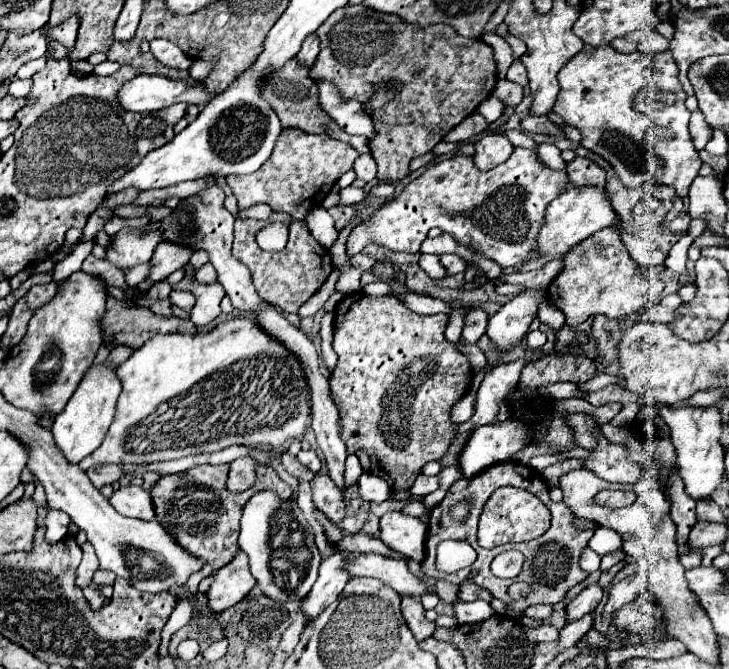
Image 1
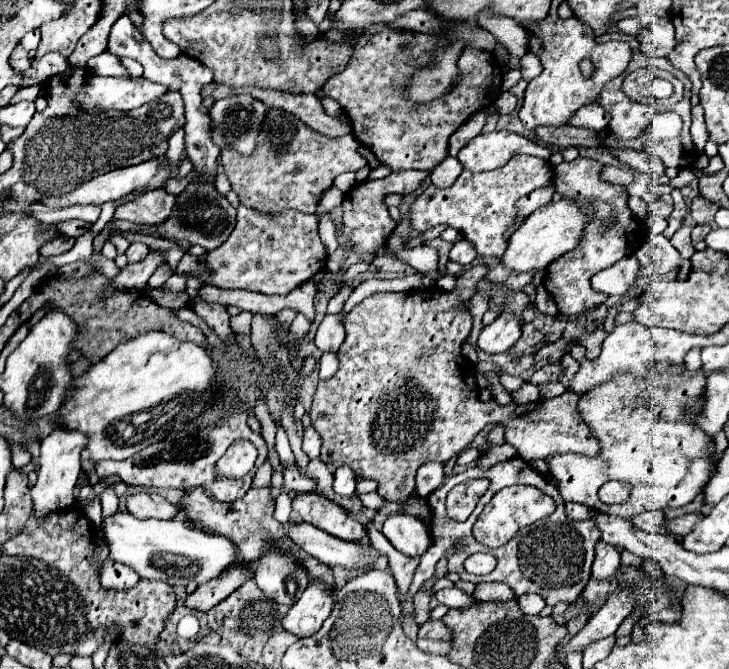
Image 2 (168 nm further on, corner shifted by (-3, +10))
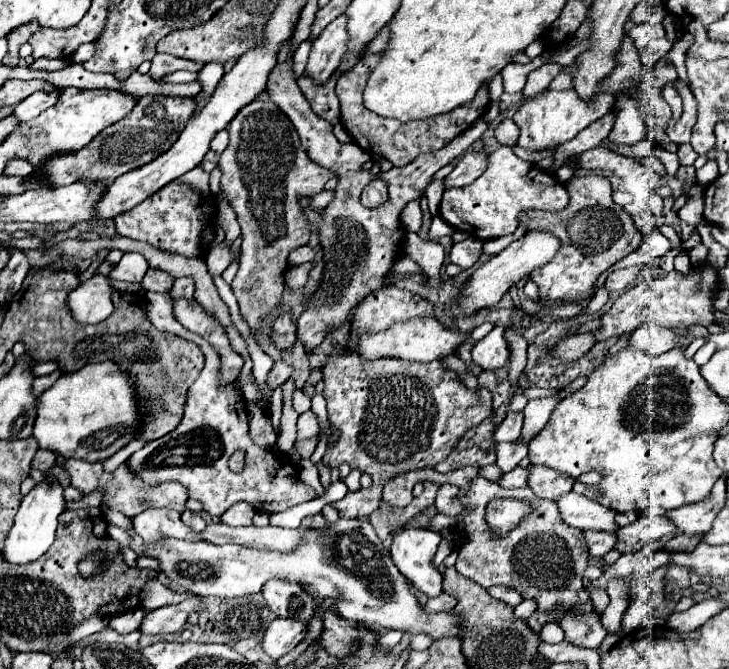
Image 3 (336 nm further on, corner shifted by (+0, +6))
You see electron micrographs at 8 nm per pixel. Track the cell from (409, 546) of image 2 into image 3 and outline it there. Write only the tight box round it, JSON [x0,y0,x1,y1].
[391,529,443,597]

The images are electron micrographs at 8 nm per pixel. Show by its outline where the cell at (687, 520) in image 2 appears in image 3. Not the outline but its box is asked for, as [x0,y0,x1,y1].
[613,515,673,555]

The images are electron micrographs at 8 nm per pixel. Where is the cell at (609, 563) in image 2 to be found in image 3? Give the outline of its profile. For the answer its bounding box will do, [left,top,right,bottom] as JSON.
[583,531,615,557]

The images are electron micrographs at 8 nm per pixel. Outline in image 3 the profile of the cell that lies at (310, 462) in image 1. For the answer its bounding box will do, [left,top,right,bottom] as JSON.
[297,411,319,441]

